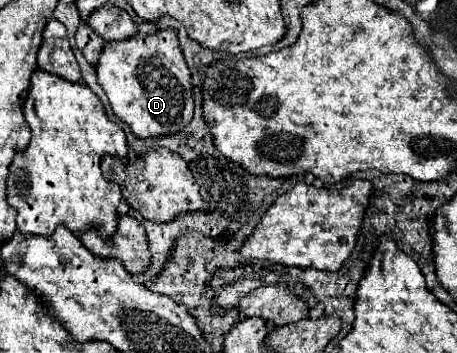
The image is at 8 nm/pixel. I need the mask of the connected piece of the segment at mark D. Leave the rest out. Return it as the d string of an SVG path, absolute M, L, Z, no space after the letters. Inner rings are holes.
M172 26L154 34L138 32L124 42L106 42L96 64L96 74L114 114L140 138L176 134L192 120L190 70L178 44L178 32Z

